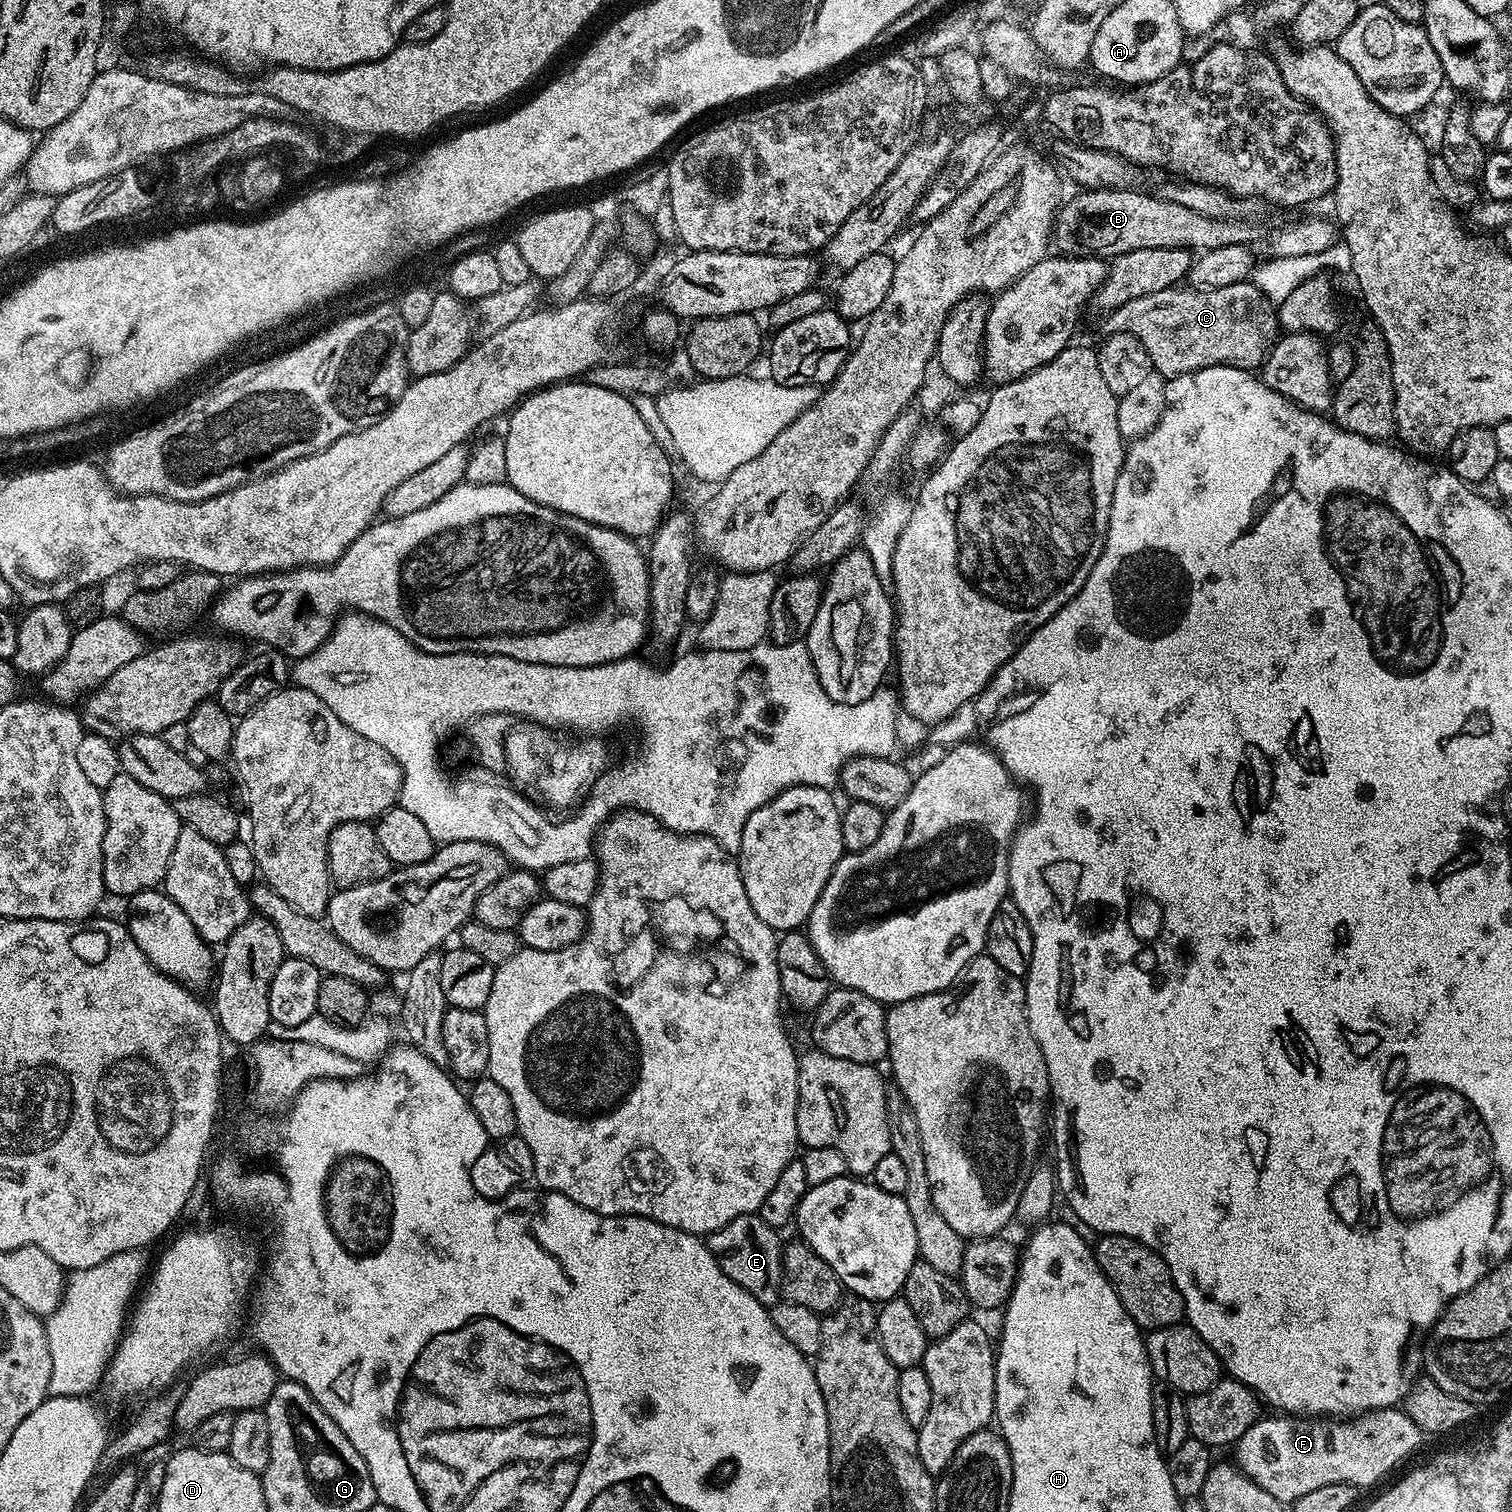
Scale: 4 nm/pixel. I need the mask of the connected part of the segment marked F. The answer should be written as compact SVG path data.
M1399 1407L1378 1408L1375 1412L1366 1412L1359 1416L1351 1418L1297 1418L1292 1414L1272 1414L1272 1417L1261 1418L1250 1426L1250 1430L1246 1430L1246 1434L1242 1434L1242 1438L1237 1440L1234 1445L1236 1457L1235 1463L1240 1471L1246 1473L1249 1478L1258 1486L1262 1486L1262 1490L1266 1490L1270 1494L1274 1494L1274 1498L1279 1500L1281 1504L1288 1506L1295 1502L1298 1498L1302 1498L1306 1494L1311 1494L1313 1490L1319 1490L1321 1486L1334 1486L1335 1484L1350 1484L1353 1486L1361 1486L1360 1484L1376 1484L1391 1468L1396 1468L1416 1447L1420 1444L1422 1433L1420 1428L1408 1417L1407 1412Z

